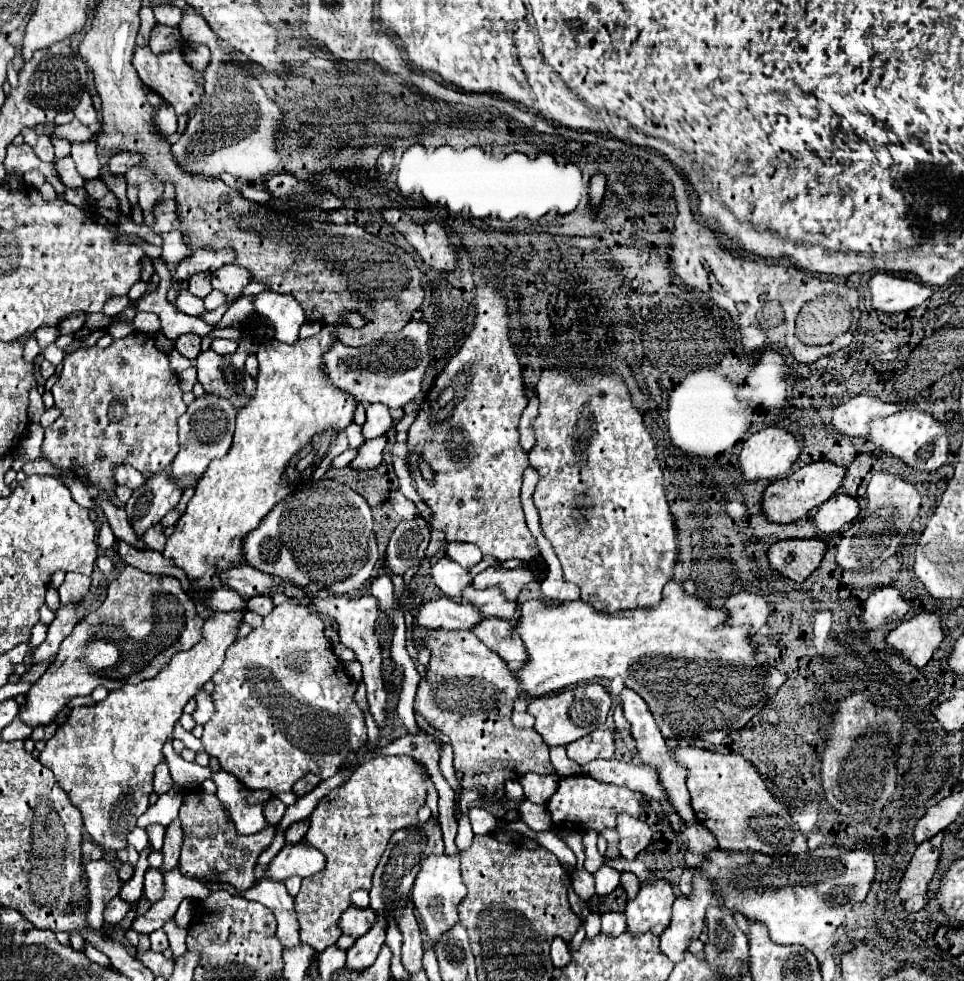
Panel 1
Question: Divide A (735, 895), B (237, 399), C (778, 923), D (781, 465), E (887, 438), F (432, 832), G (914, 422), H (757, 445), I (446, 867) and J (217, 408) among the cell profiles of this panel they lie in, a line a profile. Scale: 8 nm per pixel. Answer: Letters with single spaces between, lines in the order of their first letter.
A C
B
D H
E G
F
I
J

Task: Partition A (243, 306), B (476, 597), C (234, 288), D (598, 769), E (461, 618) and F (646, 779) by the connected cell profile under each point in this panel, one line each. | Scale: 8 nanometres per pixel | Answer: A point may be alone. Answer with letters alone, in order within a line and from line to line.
A
B
C
D F
E

